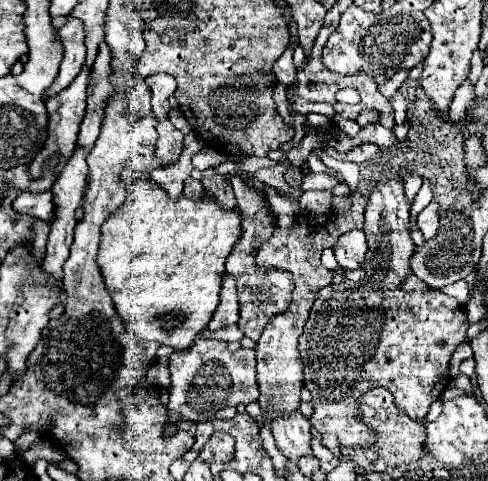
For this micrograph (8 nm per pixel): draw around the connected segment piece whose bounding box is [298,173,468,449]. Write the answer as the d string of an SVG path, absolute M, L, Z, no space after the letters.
M396 173L380 175L364 211L364 233L368 239L368 257L364 261L364 269L368 275L358 283L346 279L322 287L316 295L298 345L304 365L304 385L312 393L314 413L310 417L310 425L318 433L334 433L338 443L348 449L372 447L376 443L376 431L372 431L360 415L360 395L380 385L380 381L388 381L388 391L394 395L394 405L398 409L406 411L414 421L426 417L430 405L440 397L450 381L448 367L454 349L466 339L468 321L464 305L434 287L422 291L402 289L402 283L412 275L410 259L416 251L416 245L410 237L410 207L404 199L402 185L404 183Z

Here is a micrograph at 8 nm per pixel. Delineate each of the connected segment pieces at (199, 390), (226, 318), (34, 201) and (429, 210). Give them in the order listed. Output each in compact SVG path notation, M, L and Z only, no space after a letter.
M196 339L186 351L174 351L168 363L172 373L168 401L170 431L174 431L174 421L206 421L228 405L236 407L238 403L250 403L258 397L256 353L252 349L230 351L224 341Z
M226 275L224 279L224 289L220 293L220 305L216 307L216 313L212 315L212 321L208 323L210 331L224 329L228 325L238 323L238 299L236 299L236 285L234 281Z
M18 193L18 197L12 201L12 209L38 219L52 219L52 193Z
M430 203L426 209L418 213L418 229L426 239L432 239L438 231L438 205Z

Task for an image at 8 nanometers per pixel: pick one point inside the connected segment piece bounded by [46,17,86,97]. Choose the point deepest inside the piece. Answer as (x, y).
(72, 34)

